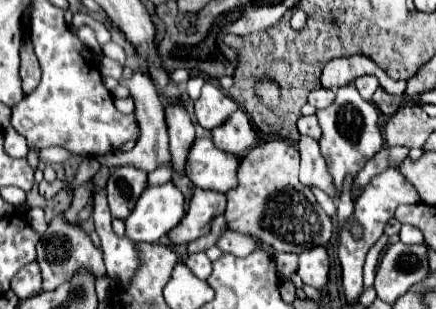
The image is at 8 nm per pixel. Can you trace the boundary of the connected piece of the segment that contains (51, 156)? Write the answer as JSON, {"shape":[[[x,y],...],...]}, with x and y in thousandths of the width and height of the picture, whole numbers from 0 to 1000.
{"shape":[[[112,476],[112,482],[94,482],[89,489],[89,515],[108,521],[108,528],[149,528],[163,502],[154,489],[144,489],[140,476]]]}

